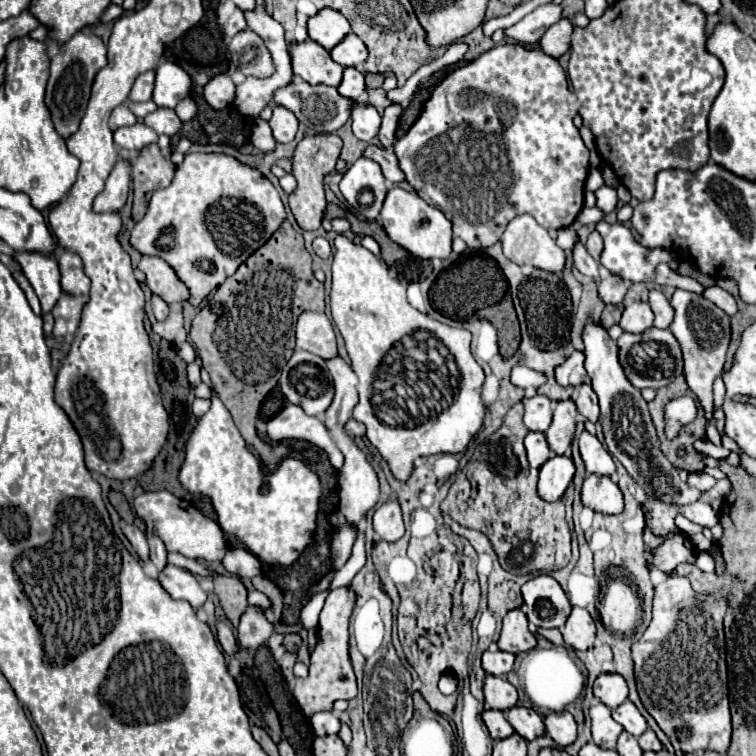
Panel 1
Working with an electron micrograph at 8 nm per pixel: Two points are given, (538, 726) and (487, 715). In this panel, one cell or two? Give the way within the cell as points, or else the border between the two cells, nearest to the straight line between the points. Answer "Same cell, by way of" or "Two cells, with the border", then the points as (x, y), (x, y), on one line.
Two cells, with the border (505, 711), (505, 717), (508, 719), (508, 722), (512, 725), (512, 728), (514, 728), (515, 731)

